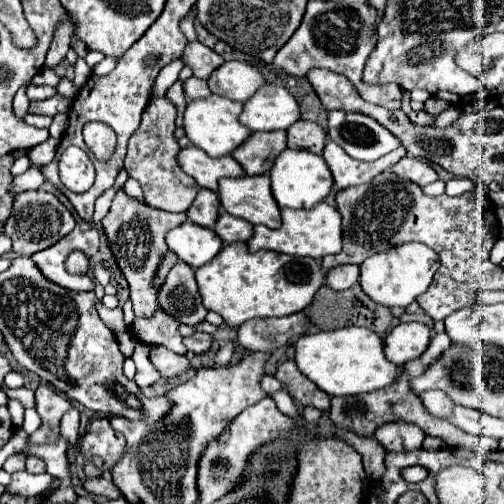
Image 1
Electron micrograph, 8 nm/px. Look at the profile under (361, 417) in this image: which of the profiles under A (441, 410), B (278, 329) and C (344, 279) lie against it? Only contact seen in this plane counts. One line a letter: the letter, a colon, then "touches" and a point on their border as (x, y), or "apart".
A: touches (430, 412)
B: apart
C: apart

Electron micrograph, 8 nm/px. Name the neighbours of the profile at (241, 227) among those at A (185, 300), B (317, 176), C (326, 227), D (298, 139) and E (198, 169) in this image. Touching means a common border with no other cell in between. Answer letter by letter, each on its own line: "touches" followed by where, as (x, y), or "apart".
A: apart
B: apart
C: touches (252, 234)
D: apart
E: apart

